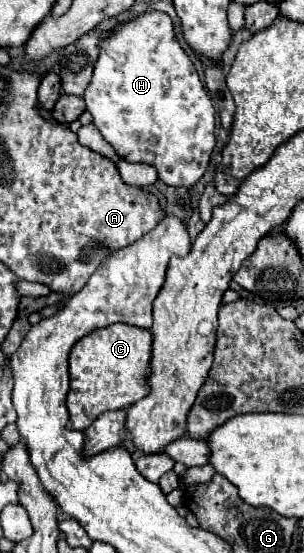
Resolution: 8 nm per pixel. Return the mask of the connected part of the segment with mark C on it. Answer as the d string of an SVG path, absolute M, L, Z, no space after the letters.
M111 324L107 328L99 328L85 338L81 338L75 348L71 350L69 356L69 374L71 374L71 390L67 394L67 408L69 412L69 422L71 428L75 430L85 430L91 426L97 416L109 410L123 410L141 400L143 396L149 394L151 386L147 384L147 376L151 374L151 332L143 328L135 328L129 324Z

